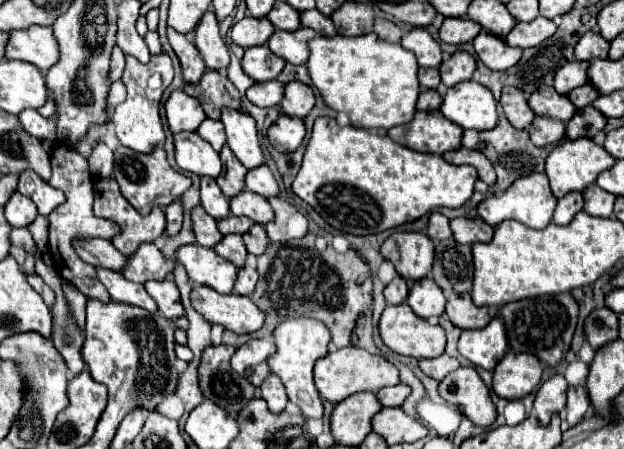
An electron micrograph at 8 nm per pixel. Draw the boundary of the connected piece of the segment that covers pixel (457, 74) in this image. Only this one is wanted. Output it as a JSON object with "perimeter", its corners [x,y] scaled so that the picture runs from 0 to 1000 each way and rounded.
{"perimeter":[[[729,116],[720,134],[713,134],[704,147],[704,156],[707,156],[710,187],[720,196],[736,183],[755,178],[755,169],[761,160],[761,129],[752,116]]]}

